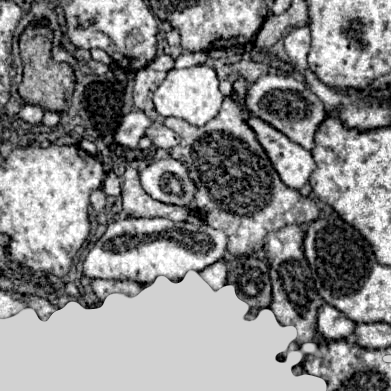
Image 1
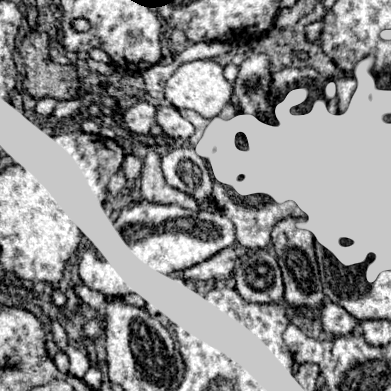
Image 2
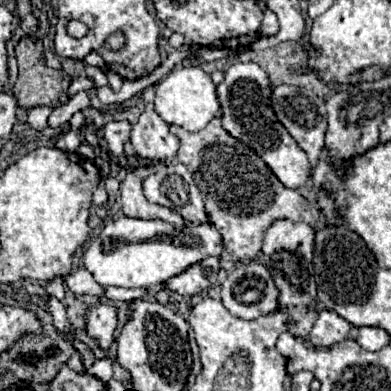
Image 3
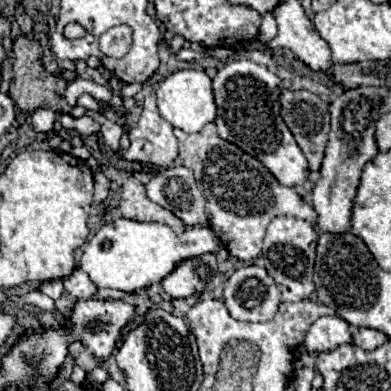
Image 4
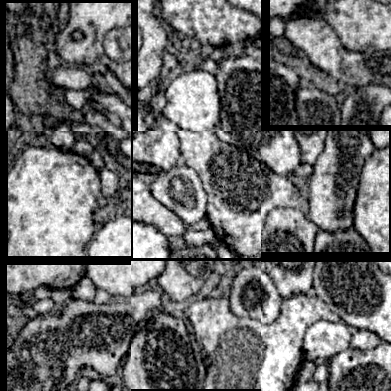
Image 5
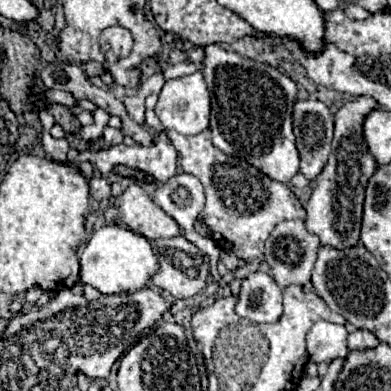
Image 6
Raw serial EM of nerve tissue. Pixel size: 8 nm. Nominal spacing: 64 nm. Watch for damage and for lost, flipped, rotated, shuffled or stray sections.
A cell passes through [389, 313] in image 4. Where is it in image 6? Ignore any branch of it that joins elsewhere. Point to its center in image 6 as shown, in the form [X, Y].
[351, 282]

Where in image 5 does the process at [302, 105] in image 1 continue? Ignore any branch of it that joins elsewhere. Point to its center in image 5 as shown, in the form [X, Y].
[319, 112]

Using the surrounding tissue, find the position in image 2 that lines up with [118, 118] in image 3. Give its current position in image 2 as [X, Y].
[132, 105]

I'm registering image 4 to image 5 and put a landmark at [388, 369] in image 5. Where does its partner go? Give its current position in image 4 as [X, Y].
[388, 368]

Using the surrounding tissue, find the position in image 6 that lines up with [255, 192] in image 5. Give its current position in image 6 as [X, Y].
[253, 195]

